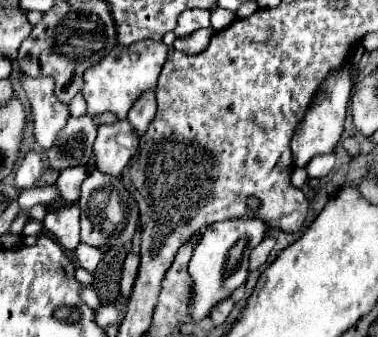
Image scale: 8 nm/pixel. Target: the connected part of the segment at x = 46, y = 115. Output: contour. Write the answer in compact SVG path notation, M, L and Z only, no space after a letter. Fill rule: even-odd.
M20 72L20 80L22 80L22 88L28 96L28 102L32 106L34 136L36 136L38 144L44 150L48 150L70 116L68 106L56 98L52 78L44 78L44 76L28 78L26 74Z

